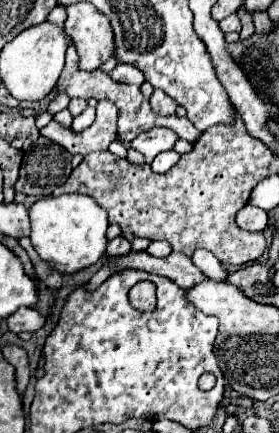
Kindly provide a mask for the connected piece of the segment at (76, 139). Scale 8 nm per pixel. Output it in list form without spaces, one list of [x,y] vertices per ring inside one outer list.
[[[111,102],[97,104],[97,118],[81,134],[75,134],[69,128],[63,128],[59,122],[51,120],[41,128],[41,136],[61,144],[71,154],[87,154],[95,150],[107,150],[107,146],[117,138],[117,106]]]

